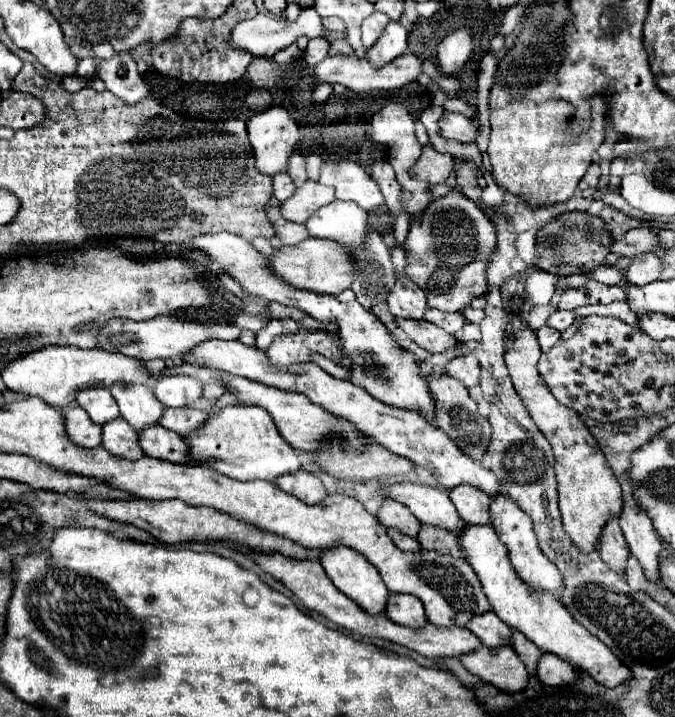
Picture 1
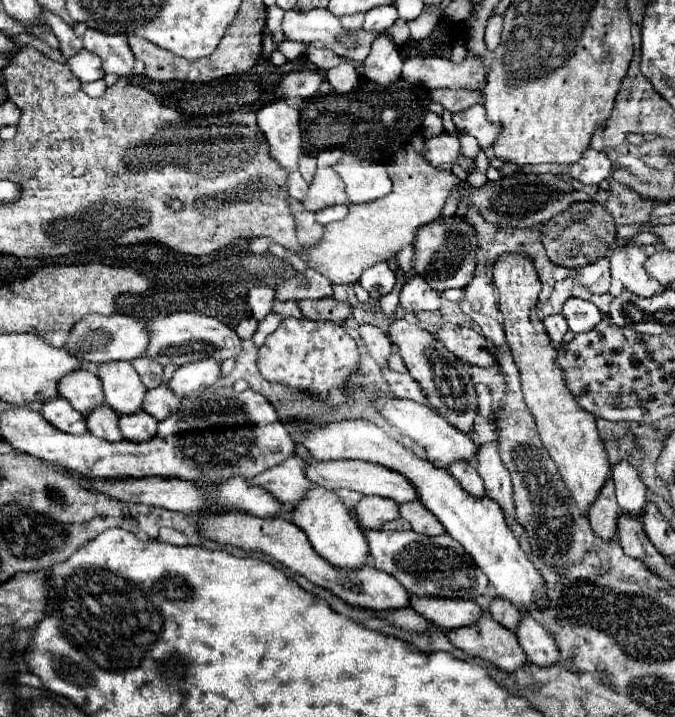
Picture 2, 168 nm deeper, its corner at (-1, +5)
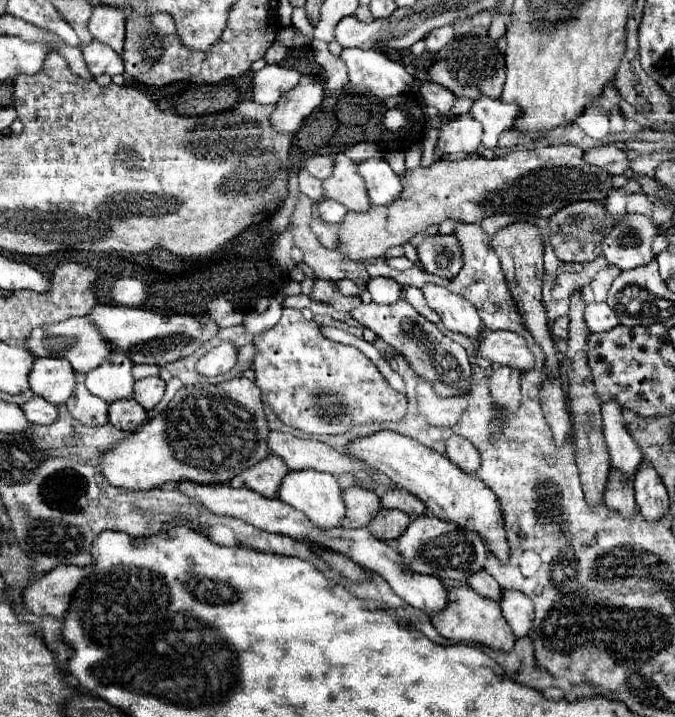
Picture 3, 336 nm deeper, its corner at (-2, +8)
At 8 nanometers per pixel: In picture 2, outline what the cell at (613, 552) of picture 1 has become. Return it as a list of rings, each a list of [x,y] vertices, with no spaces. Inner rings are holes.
[[[609,478],[605,490],[601,490],[599,498],[597,498],[597,504],[589,508],[589,522],[591,522],[591,528],[593,532],[609,542],[617,536],[617,522],[619,522],[619,506],[617,506],[617,500],[615,500],[615,488],[613,488],[613,480]]]

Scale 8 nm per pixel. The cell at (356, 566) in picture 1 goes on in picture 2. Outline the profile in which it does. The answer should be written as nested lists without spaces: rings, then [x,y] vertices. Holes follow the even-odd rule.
[[[315,486],[299,504],[297,514],[291,518],[309,538],[315,552],[325,558],[331,566],[337,566],[341,570],[361,570],[367,564],[369,558],[369,546],[365,542],[365,536],[361,534],[359,524],[351,518],[349,508],[341,502],[341,498],[335,492],[323,490],[321,486]]]

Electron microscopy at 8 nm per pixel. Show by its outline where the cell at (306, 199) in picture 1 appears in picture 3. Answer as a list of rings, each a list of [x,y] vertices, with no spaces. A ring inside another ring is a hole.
[[[344,153],[336,155],[334,175],[324,181],[326,199],[342,203],[350,211],[368,211],[370,201],[366,193],[366,183],[358,175],[358,165]]]

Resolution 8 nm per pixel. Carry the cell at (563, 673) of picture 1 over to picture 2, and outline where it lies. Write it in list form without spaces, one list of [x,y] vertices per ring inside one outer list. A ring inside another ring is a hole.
[[[535,616],[521,618],[521,630],[517,630],[517,638],[531,664],[551,668],[559,662],[559,650],[555,640],[543,630]]]

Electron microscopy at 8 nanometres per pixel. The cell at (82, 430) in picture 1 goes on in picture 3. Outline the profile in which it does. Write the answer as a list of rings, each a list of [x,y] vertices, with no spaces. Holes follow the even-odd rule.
[[[32,397],[28,403],[24,403],[20,407],[26,413],[26,419],[34,425],[48,425],[58,415],[58,409],[52,403],[46,403],[44,399],[38,399],[38,397]]]

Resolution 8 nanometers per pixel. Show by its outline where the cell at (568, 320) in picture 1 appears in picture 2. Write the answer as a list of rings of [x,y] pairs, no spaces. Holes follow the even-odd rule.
[[[569,298],[563,304],[561,314],[563,314],[563,318],[567,320],[567,324],[573,332],[591,330],[605,316],[595,304],[587,302],[587,300],[579,300],[579,298]]]

